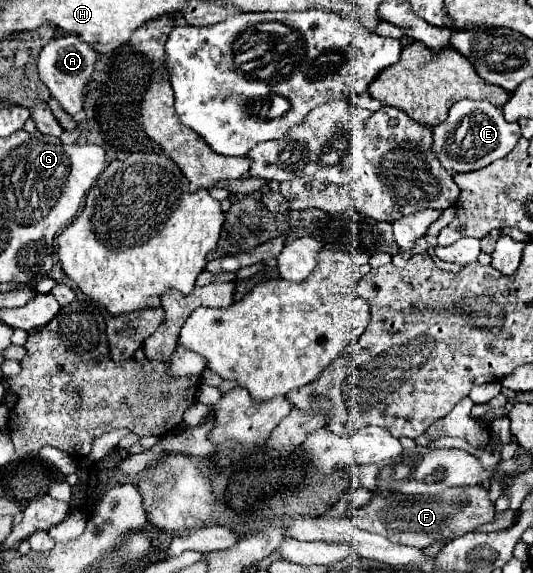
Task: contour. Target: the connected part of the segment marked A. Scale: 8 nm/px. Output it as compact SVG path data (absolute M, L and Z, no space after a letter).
M60 35L52 39L38 57L38 71L40 79L44 85L50 89L52 97L60 101L60 105L70 113L76 115L84 109L84 95L86 95L86 85L92 79L94 73L94 61L96 61L96 51L86 45L80 37L74 35Z

